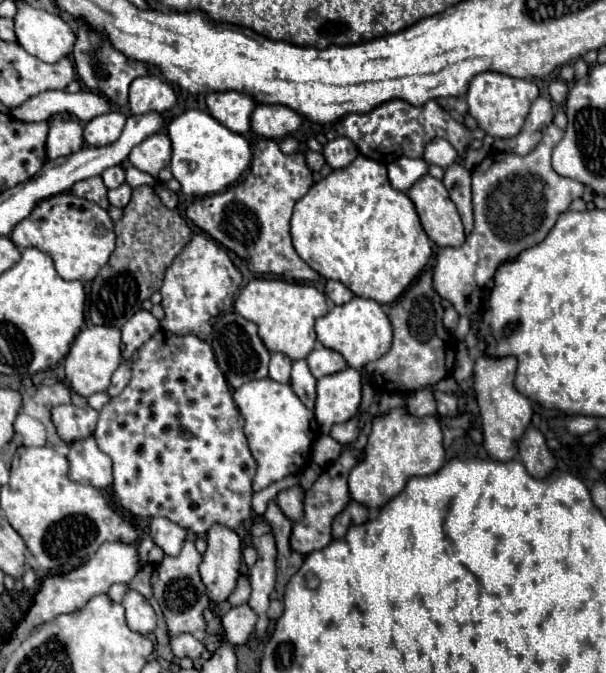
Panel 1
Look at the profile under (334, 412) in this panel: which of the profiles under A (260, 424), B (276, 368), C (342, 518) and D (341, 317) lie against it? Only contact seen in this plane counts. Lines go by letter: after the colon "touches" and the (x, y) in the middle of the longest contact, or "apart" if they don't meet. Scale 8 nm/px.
A: touches (316, 421)
B: apart
C: apart
D: touches (354, 368)

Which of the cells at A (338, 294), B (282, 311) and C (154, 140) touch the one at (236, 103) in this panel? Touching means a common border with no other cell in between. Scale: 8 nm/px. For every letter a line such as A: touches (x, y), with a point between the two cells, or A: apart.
A: apart
B: apart
C: apart

